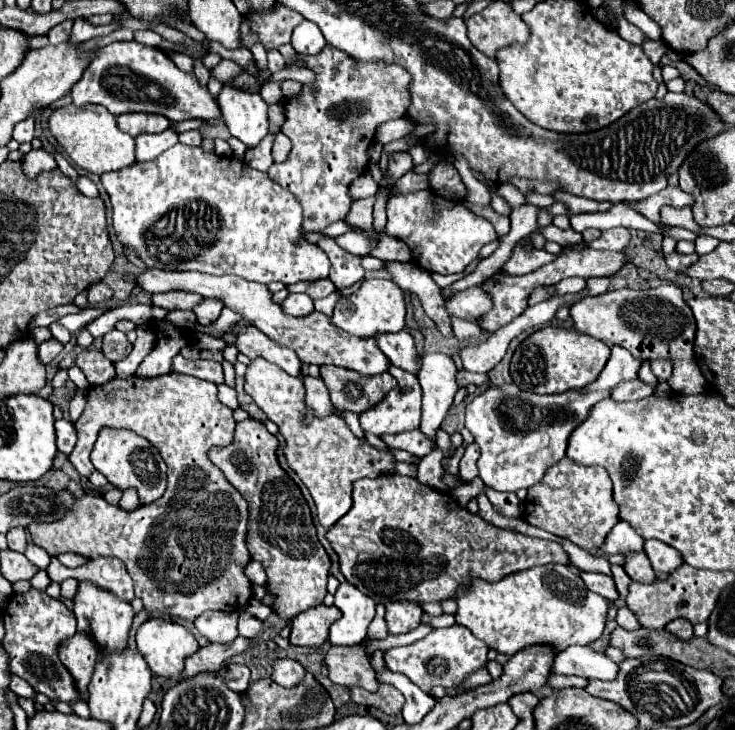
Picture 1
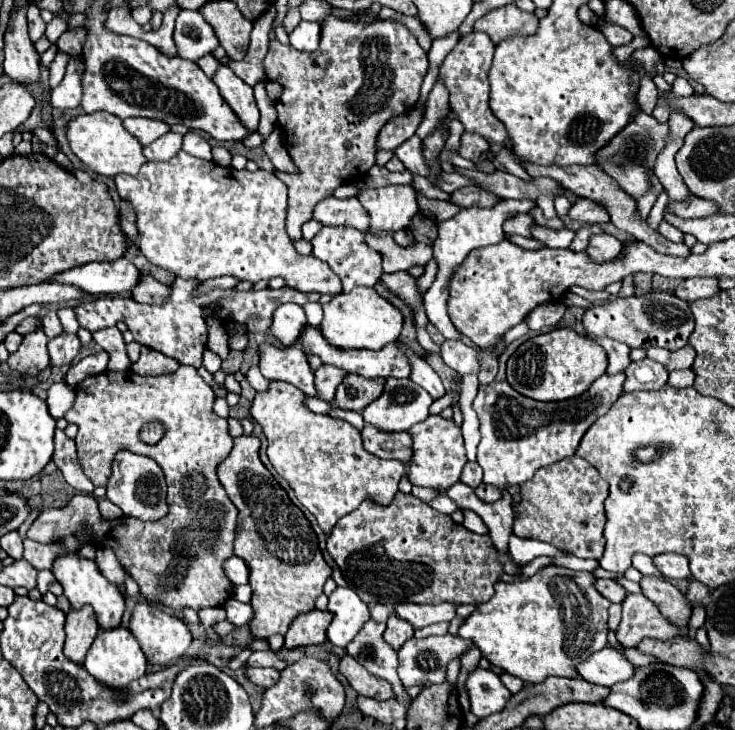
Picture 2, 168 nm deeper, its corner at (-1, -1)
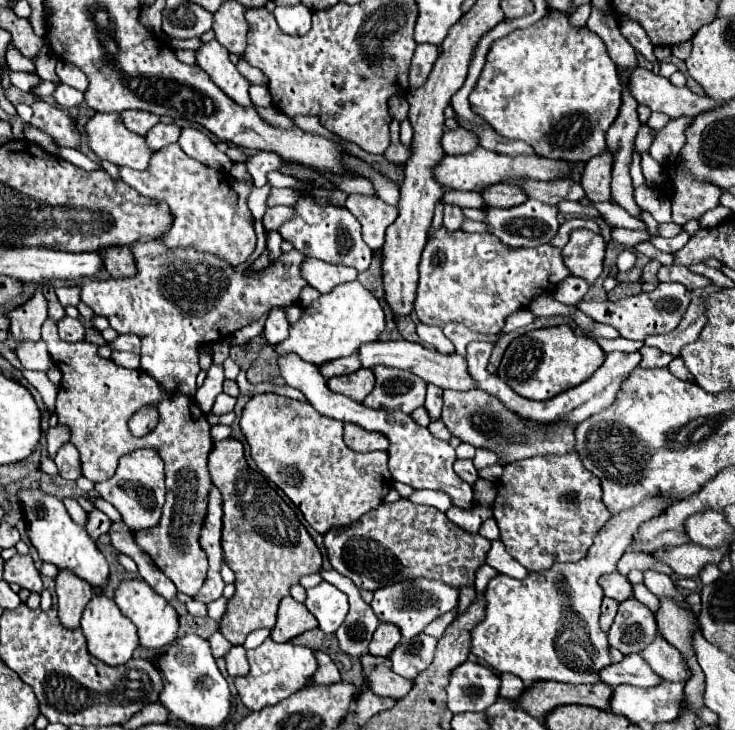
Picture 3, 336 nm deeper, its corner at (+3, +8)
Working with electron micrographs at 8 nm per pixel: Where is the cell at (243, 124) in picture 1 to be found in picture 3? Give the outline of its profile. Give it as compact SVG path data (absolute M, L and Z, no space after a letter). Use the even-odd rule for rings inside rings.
M214 38L196 50L196 64L212 78L212 82L240 106L250 106L250 82L230 62L228 50Z

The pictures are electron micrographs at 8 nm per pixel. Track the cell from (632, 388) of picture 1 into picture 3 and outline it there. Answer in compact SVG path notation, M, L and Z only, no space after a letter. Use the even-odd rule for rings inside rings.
M642 346L640 354L642 354L642 362L640 362L642 368L664 368L674 360L674 356L666 354L658 348L650 348L650 346Z

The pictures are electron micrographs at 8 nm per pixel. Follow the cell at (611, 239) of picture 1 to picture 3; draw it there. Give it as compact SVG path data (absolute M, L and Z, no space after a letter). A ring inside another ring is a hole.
M574 230L566 248L562 248L562 260L572 276L584 278L592 286L602 274L606 244L600 234L590 230Z

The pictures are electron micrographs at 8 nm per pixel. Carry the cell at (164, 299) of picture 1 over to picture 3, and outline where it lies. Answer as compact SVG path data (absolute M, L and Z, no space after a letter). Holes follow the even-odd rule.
M118 246L118 248L104 248L102 250L102 260L106 260L106 270L114 278L126 278L134 274L134 258L128 246Z

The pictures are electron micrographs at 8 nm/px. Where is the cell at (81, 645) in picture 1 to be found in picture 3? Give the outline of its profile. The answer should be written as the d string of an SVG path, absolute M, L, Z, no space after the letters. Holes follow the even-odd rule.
M58 570L56 576L56 594L58 594L58 618L66 628L78 628L84 606L94 596L90 584L74 576L74 572Z

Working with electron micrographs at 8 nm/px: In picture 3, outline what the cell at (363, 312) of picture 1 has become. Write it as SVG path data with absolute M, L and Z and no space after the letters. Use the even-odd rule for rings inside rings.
M346 282L334 288L330 294L322 294L310 306L306 306L302 310L300 320L290 324L288 340L276 344L274 352L278 356L286 356L294 352L302 360L314 366L322 366L324 362L350 356L366 342L378 340L384 326L386 326L384 310L382 304L374 298L374 294L366 290L360 282Z

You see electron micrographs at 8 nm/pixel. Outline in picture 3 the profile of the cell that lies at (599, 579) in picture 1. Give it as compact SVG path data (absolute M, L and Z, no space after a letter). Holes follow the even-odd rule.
M612 572L612 574L606 574L600 578L600 586L604 590L604 594L608 598L614 598L616 602L622 602L622 600L628 600L632 598L632 584L626 576L618 574L618 572Z

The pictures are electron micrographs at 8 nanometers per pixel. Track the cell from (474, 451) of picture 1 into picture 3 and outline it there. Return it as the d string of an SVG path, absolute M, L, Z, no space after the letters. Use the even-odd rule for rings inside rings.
M456 460L456 462L454 462L454 470L456 470L456 474L458 474L464 482L468 482L470 486L474 486L474 482L478 480L478 470L474 468L472 460Z

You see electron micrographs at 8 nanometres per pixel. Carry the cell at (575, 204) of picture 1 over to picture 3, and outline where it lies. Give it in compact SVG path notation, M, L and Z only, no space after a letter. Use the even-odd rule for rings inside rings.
M672 118L664 128L656 132L656 138L650 146L650 154L660 162L668 162L668 156L678 156L686 144L686 128L694 118Z

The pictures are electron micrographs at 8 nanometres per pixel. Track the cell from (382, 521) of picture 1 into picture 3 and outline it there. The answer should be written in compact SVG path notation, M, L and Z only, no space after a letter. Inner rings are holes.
M406 498L380 504L352 526L342 528L342 532L332 528L324 536L324 544L332 568L348 576L358 588L370 592L412 578L432 578L456 588L472 584L476 570L484 564L490 550L490 540L480 534L468 534L452 524L444 512L412 504Z

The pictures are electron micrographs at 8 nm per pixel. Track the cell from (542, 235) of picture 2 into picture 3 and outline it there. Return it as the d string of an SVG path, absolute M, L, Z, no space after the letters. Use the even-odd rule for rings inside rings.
M526 200L524 204L514 206L514 208L494 208L494 206L484 204L482 212L486 216L484 224L490 228L488 232L492 236L498 236L498 240L502 240L506 248L530 248L530 246L548 244L558 232L558 218L556 218L558 208L536 202L536 200Z

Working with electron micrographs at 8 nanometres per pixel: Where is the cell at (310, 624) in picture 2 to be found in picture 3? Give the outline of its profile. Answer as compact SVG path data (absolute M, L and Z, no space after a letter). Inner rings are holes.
M292 596L282 598L278 616L276 616L276 626L272 628L270 638L274 642L290 642L294 636L318 628L316 618L304 608L302 602L296 602Z

